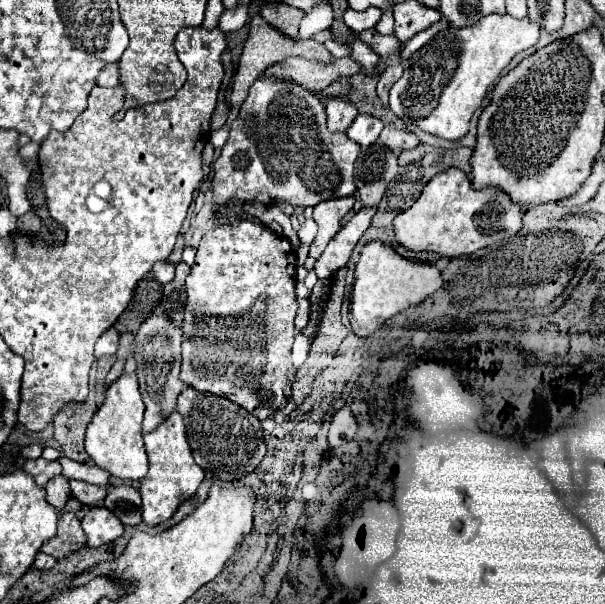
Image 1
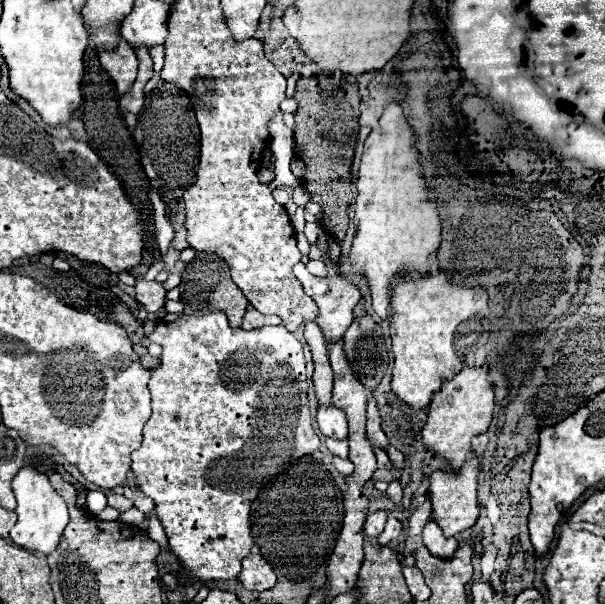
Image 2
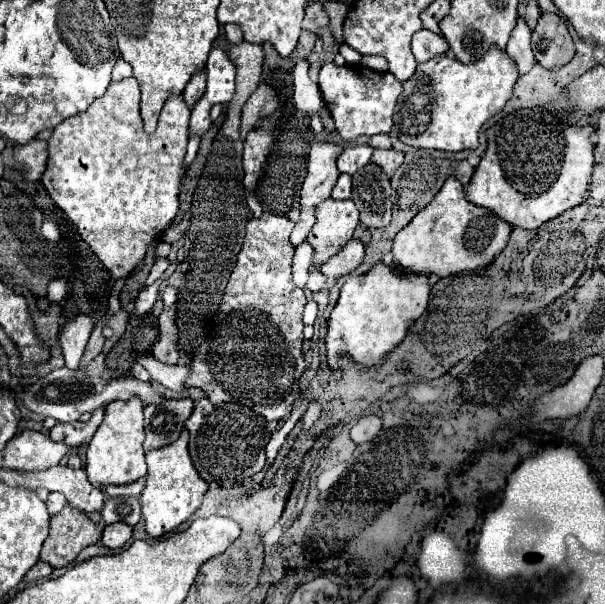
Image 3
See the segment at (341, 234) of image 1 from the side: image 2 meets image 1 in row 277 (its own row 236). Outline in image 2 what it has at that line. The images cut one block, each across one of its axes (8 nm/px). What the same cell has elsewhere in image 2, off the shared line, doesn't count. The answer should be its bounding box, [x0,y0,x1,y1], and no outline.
[298,230,362,340]

